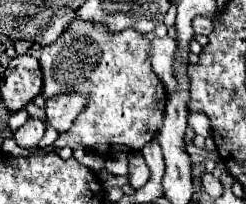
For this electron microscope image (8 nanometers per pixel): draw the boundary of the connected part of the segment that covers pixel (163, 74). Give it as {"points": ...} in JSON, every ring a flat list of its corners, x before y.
{"points":[[154,37,152,39,152,69,164,83,166,91,172,93,176,83,172,79,172,57,174,57,174,39,172,37]]}

